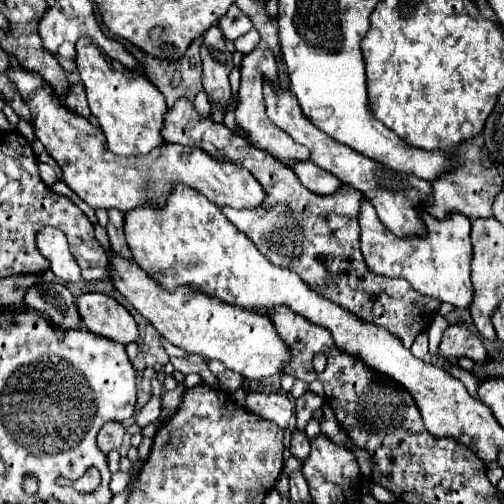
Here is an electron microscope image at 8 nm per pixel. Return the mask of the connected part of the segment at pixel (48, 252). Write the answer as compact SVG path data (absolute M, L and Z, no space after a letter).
M44 227L36 235L38 251L50 261L50 271L64 283L80 279L80 267L70 253L66 235L56 227Z

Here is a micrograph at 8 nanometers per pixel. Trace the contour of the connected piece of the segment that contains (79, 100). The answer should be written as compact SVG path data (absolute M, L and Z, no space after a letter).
M74 83L74 85L70 85L70 91L66 93L64 103L68 105L68 109L76 111L78 115L82 115L82 117L90 117L90 109L88 109L88 103L86 103L86 93L84 93L82 83Z

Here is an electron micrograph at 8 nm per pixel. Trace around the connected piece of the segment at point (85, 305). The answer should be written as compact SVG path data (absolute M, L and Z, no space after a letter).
M84 293L76 303L88 331L124 345L136 341L136 321L116 299L104 293Z

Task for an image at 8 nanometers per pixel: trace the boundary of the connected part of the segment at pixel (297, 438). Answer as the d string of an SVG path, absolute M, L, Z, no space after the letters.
M294 429L294 431L292 431L290 453L292 453L294 457L298 457L300 461L304 461L304 459L306 459L306 455L310 453L310 441L308 441L308 437L306 437L306 433L304 433L304 431L298 431L298 429Z

